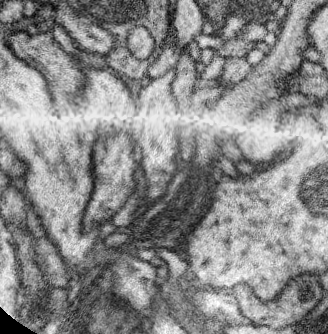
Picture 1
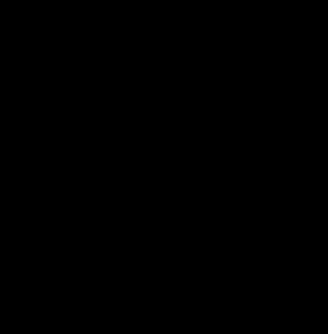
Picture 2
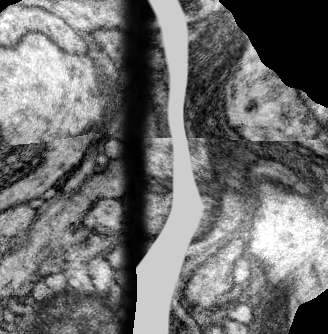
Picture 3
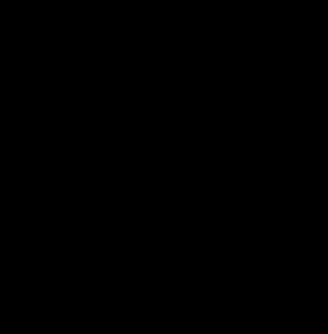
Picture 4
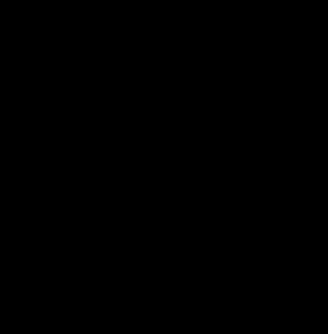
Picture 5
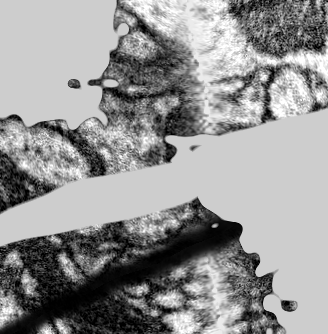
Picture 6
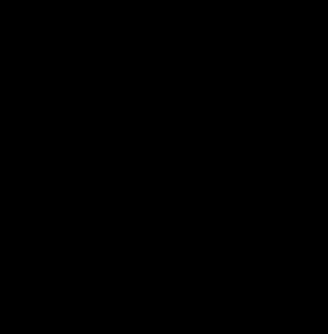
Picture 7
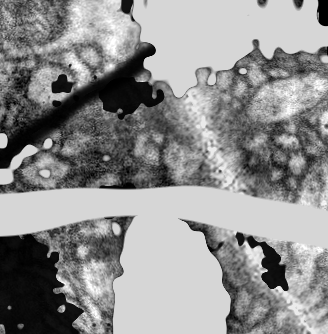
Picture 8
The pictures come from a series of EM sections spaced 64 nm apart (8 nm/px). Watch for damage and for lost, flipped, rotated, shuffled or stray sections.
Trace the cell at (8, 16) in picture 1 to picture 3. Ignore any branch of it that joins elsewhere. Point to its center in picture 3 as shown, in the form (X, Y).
(235, 332)

